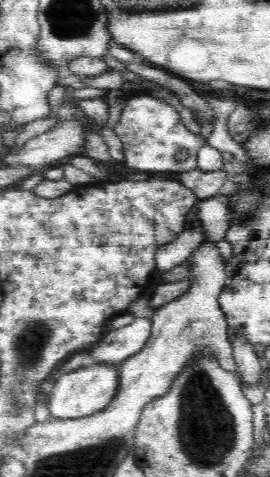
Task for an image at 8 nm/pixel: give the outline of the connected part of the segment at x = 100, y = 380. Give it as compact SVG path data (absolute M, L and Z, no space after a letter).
M85 362L82 367L57 377L50 385L46 406L51 419L83 418L96 414L113 400L120 386L119 364Z

